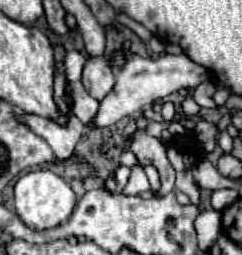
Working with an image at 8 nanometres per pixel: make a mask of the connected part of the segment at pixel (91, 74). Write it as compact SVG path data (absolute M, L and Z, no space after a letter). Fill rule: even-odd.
M89 57L83 69L83 87L85 91L101 101L115 85L115 73L105 57Z

